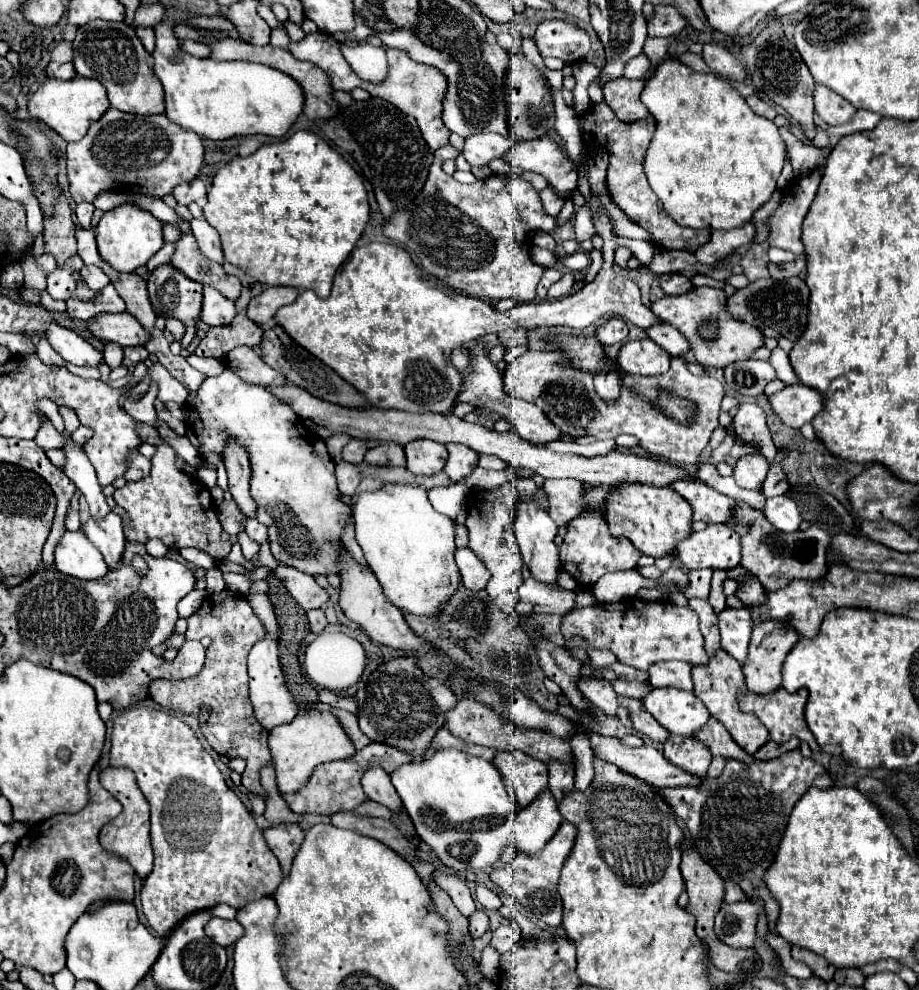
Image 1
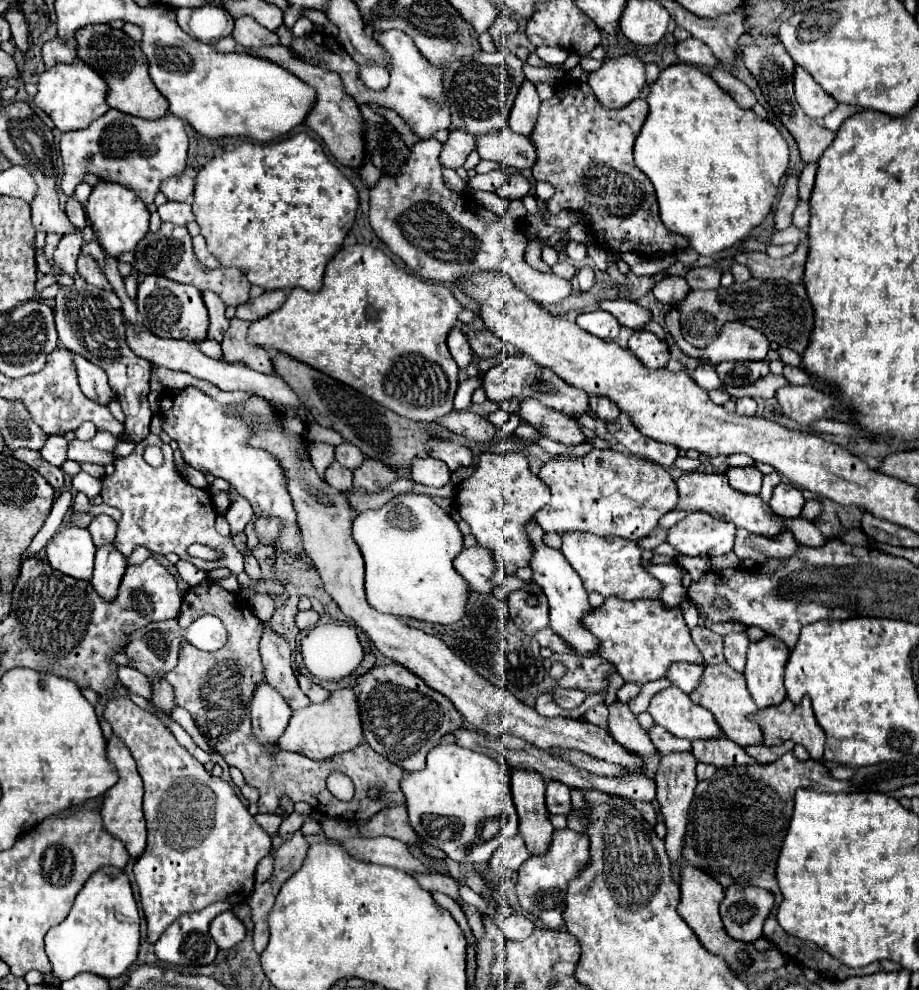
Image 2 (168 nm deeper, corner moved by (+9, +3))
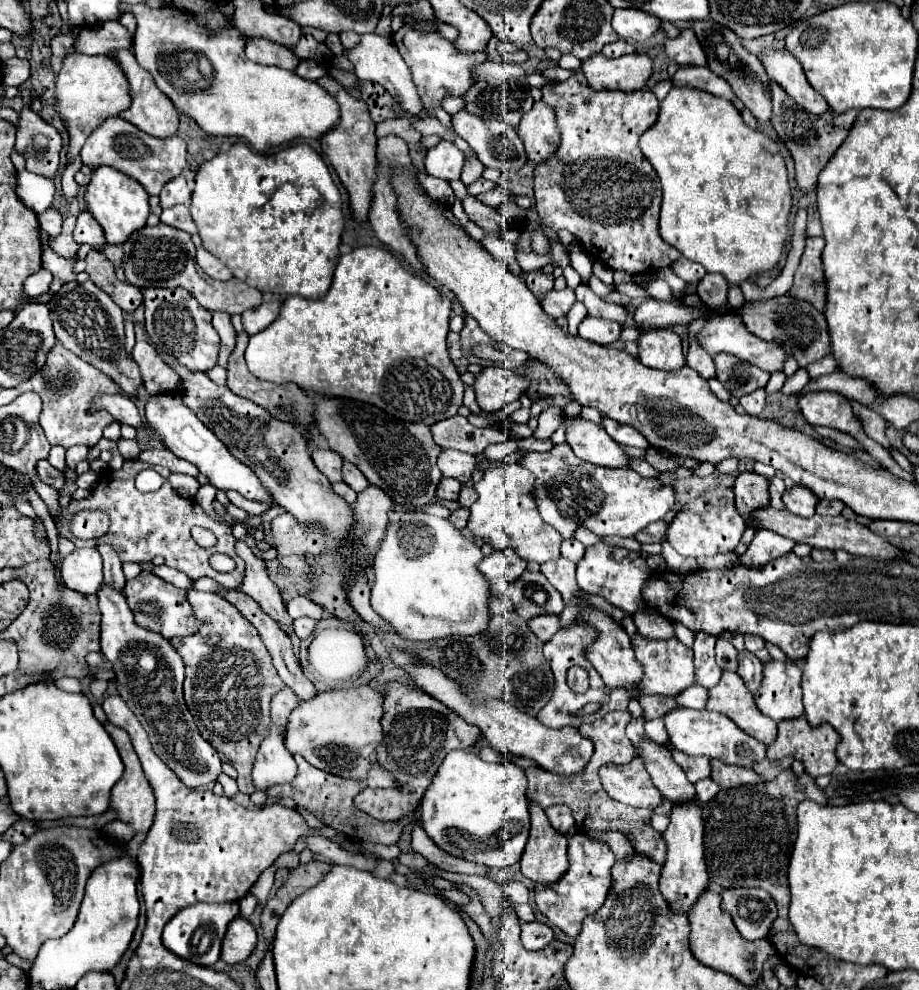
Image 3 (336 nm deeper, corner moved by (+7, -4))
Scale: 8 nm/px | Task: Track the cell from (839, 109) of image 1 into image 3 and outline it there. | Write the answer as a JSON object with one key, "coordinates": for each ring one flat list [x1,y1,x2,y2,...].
{"coordinates":[[764,49,762,51,762,63,766,67,766,73,770,79,774,79,798,105,802,105,806,111,814,115,824,115,828,111,828,103,818,95,810,83,806,81,806,75,786,49]]}

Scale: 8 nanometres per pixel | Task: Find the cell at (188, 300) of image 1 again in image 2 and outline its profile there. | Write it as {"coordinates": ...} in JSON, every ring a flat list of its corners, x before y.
{"coordinates":[[146,276,138,286,136,306,144,328,160,338,174,340,206,340,208,312,202,302,202,294,194,286,172,282,162,276]]}

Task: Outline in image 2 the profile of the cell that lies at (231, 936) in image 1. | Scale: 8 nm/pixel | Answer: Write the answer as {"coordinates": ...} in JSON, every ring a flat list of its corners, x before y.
{"coordinates":[[222,912,212,920,210,936,220,948,232,948,246,936,246,928,232,912]]}

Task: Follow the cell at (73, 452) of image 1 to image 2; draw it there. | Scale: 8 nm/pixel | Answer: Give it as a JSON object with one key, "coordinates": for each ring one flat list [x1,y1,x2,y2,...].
{"coordinates":[[98,514,98,516,92,516,92,522,90,522,88,530,92,534,94,544,100,546,104,542,112,542,114,540,114,536,116,536,116,522,110,516]]}

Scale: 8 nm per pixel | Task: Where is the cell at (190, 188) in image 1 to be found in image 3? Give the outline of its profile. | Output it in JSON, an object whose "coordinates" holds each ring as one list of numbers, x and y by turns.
{"coordinates":[[180,175,180,177,172,179,172,181,168,181,164,185,164,189,160,191,160,207,168,209,168,207,174,207,178,203,188,207,190,205,190,195,192,195,192,191,190,191,186,179]]}

